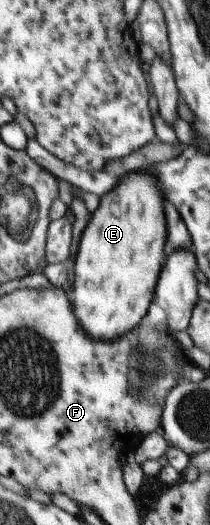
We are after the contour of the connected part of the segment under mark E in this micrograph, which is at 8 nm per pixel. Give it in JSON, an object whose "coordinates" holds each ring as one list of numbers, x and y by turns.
{"coordinates":[[129,172,119,178,117,186,99,198,97,210,91,214,87,222,79,246,75,252,73,270,75,280,73,288,69,288,73,298,75,322,83,326,83,330,91,336,91,340,113,342,115,338,136,329,139,321,146,314,146,310,153,296,155,280,163,260,163,240,165,240,165,216,163,216,163,198,159,186,155,186,155,178,147,172]]}

